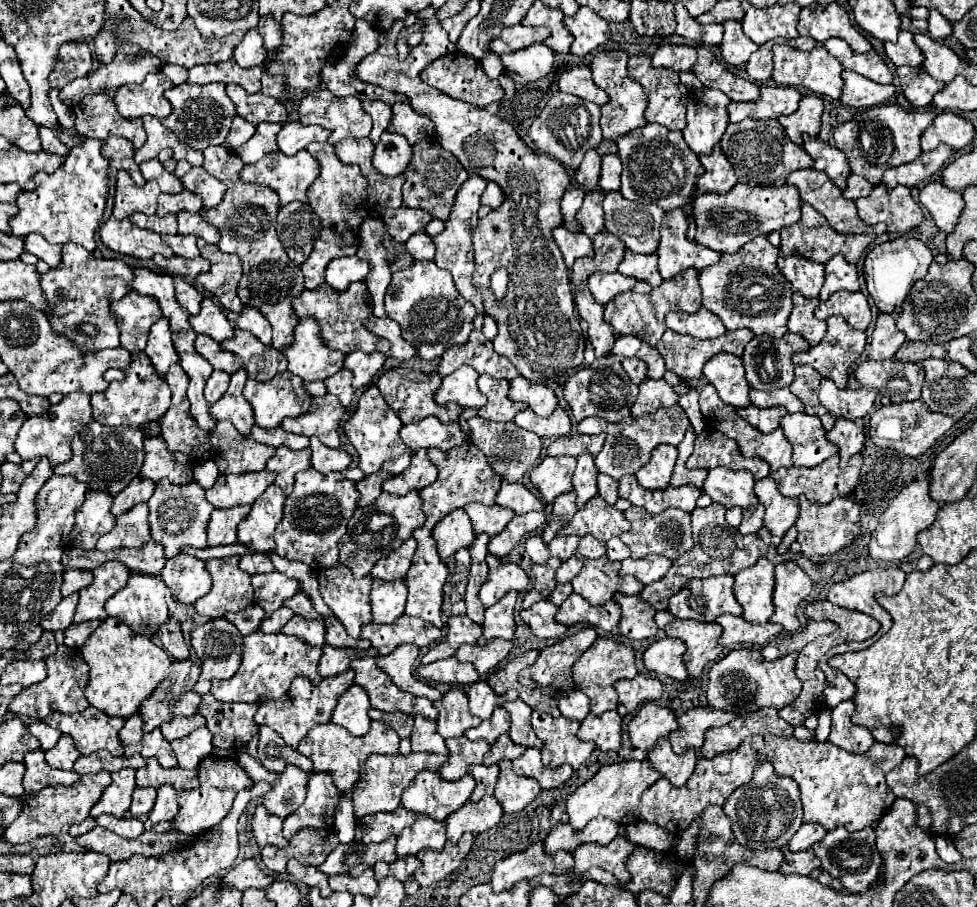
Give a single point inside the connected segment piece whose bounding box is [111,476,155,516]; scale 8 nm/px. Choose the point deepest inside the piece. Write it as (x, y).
(138, 490)

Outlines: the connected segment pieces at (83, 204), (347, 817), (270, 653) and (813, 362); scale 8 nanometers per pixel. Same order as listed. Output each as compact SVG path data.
M85 138L85 140L81 140L81 144L77 144L75 148L69 150L65 160L61 162L61 166L53 174L36 173L34 181L38 187L37 190L35 192L21 192L17 196L19 212L9 220L11 234L13 236L27 236L31 232L37 232L51 244L75 242L75 244L83 246L91 256L101 258L101 250L97 248L97 242L95 242L95 230L97 230L101 216L103 216L103 210L105 210L107 192L109 192L109 174L111 174L111 162L109 162L109 158L105 158L101 154L101 148L103 148L101 140Z
M343 794L339 799L337 810L335 810L335 832L341 842L353 842L355 838L355 814L353 804Z
M253 632L243 636L243 660L239 670L229 680L215 680L211 694L223 702L265 702L265 700L277 700L281 698L293 678L307 676L313 678L317 674L317 662L321 656L319 646L305 644L297 636L287 634L263 634Z
M831 316L827 318L827 334L825 338L811 346L805 352L797 352L793 356L793 364L807 364L813 366L815 370L821 372L823 378L831 378L839 388L847 386L847 376L849 376L849 368L855 364L855 360L859 360L859 356L863 354L865 348L865 332L859 332L855 328L851 328L847 324L847 320L843 320L841 316Z

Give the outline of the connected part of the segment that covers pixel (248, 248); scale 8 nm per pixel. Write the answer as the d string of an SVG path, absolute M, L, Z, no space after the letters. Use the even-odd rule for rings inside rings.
M209 146L203 150L203 168L227 184L227 192L223 200L209 210L201 210L199 214L203 220L213 224L219 230L219 248L221 252L233 252L243 262L243 276L237 288L237 294L245 306L257 308L273 326L273 346L279 350L293 342L293 328L297 326L299 316L291 308L291 300L301 294L303 274L301 268L287 256L277 230L277 212L279 212L279 198L271 188L263 188L259 184L243 184L239 180L239 168L243 162L227 150L225 146Z

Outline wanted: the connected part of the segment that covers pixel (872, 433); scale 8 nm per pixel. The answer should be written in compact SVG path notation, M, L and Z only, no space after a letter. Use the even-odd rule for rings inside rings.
M923 400L913 402L901 402L901 404L889 404L881 406L871 414L871 426L869 426L869 440L879 448L893 448L897 452L903 452L907 456L919 456L927 452L937 438L941 438L951 426L953 418L945 414L931 412Z

